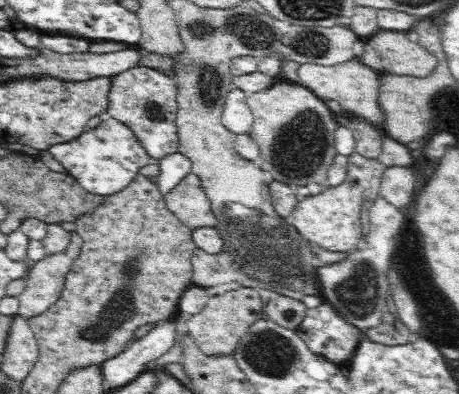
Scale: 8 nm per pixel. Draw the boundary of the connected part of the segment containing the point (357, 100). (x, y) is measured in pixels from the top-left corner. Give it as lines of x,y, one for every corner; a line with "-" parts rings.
357,58
331,66
301,64
301,67
297,68
299,79
297,79
296,83
307,89
311,89
321,99
337,101
353,117
365,120
383,131
386,127
386,115
379,103
381,73
381,69
373,71
367,65
363,65

